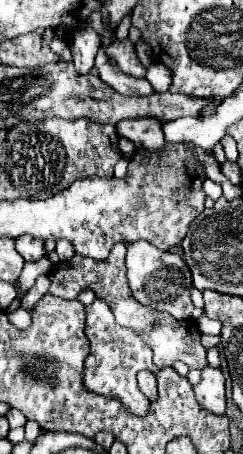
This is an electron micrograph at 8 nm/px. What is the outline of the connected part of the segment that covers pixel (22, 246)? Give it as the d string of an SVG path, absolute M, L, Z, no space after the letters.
M23 234L17 238L17 252L25 258L25 262L33 262L33 260L39 260L45 250L43 250L43 240L37 240L29 234Z

